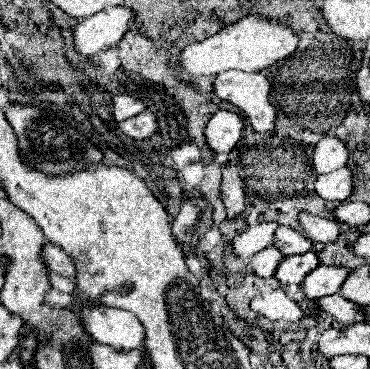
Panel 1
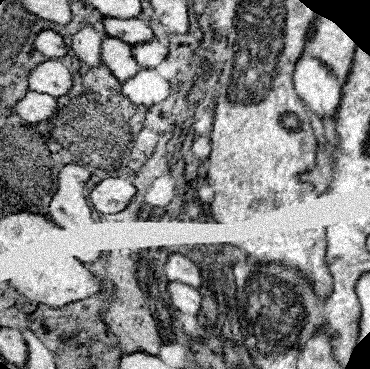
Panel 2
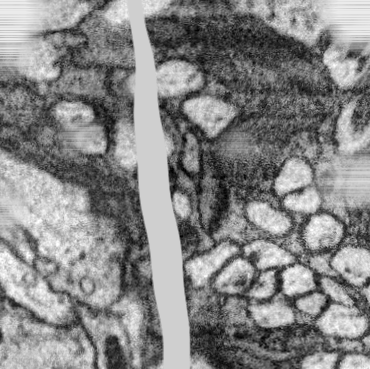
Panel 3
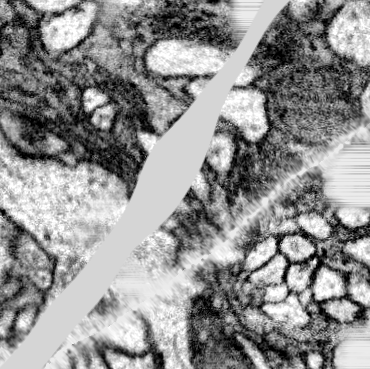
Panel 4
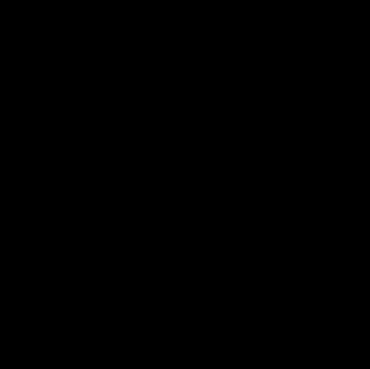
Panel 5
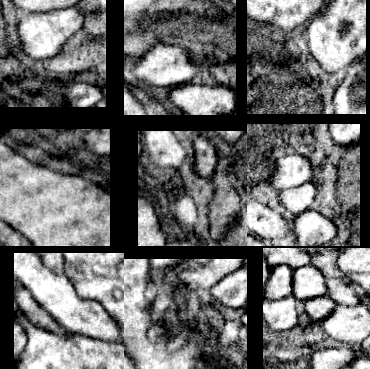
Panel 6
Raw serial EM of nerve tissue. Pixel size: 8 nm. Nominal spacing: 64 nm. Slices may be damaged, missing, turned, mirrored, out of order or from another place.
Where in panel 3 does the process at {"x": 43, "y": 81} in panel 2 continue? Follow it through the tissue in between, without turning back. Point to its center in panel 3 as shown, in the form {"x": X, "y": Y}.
{"x": 308, "y": 202}

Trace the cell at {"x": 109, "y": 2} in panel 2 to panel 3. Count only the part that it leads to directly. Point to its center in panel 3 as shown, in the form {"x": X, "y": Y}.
{"x": 299, "y": 280}

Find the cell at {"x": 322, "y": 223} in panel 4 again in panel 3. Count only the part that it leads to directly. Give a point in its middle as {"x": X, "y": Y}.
{"x": 267, "y": 217}

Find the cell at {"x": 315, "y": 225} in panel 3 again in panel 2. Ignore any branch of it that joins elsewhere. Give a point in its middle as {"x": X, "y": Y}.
{"x": 49, "y": 43}

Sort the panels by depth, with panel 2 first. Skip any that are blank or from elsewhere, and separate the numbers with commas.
2, 1, 4, 6, 3

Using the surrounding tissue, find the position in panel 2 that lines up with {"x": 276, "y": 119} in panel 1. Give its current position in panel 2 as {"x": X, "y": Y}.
{"x": 70, "y": 172}

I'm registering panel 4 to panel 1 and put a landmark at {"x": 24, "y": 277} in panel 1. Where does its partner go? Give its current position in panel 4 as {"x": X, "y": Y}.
{"x": 8, "y": 274}

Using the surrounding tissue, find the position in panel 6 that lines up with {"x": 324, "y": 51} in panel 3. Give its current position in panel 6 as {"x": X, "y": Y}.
{"x": 308, "y": 44}

